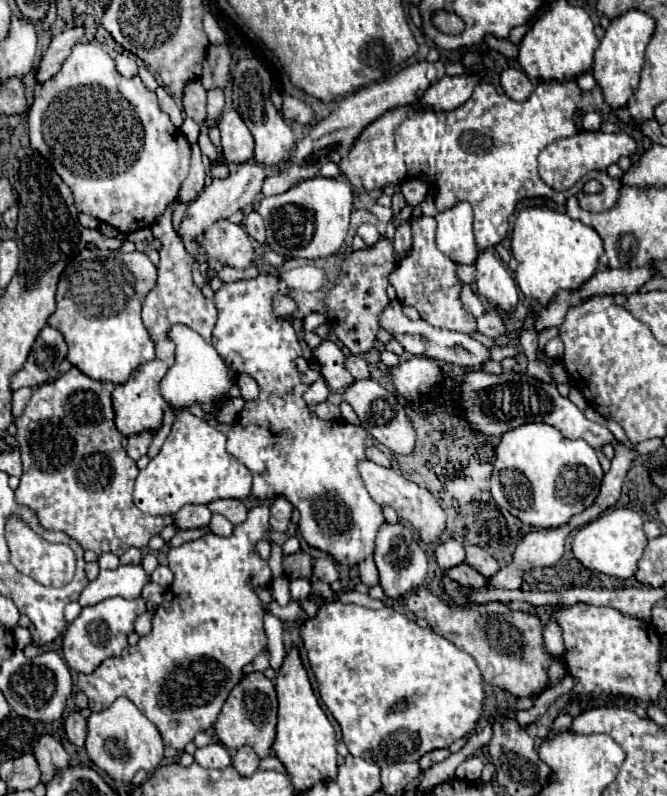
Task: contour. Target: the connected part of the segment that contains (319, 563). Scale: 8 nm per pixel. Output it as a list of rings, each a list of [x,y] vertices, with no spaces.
[[[317,559],[313,565],[313,575],[325,583],[333,583],[339,579],[339,571],[333,559]]]

